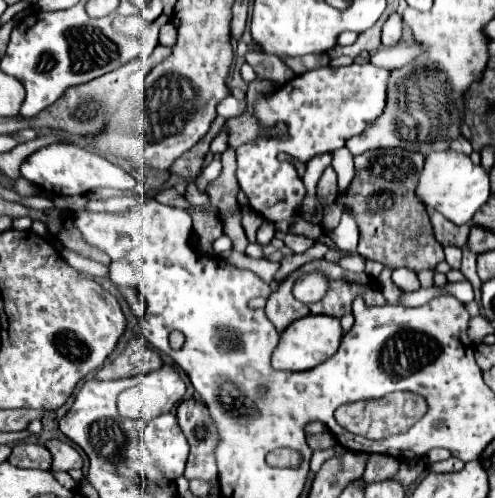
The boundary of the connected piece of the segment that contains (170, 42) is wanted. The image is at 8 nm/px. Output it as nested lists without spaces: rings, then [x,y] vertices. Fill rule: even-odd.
[[[168,22],[166,26],[162,26],[162,30],[160,30],[160,44],[162,46],[174,46],[176,43],[176,28]]]

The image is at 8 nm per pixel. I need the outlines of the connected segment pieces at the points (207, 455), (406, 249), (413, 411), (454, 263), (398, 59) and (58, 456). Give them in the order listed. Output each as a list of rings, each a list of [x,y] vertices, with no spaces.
[[[184,400],[178,406],[178,422],[180,428],[190,444],[190,456],[188,456],[188,464],[186,464],[186,472],[184,476],[188,480],[204,480],[204,482],[212,482],[218,476],[218,468],[214,462],[214,446],[218,444],[218,434],[214,430],[214,422],[210,418],[210,412],[206,410],[206,404],[200,400]]]
[[[378,148],[354,156],[356,174],[334,206],[324,208],[324,228],[338,226],[342,210],[350,210],[360,228],[358,252],[364,258],[376,260],[392,270],[408,268],[420,272],[436,268],[436,264],[444,260],[444,252],[434,238],[426,208],[414,198],[414,186],[418,184],[422,162],[424,156],[420,152],[402,148]]]
[[[392,392],[392,394],[378,398],[378,400],[344,404],[336,410],[336,420],[340,426],[344,426],[352,434],[360,434],[370,440],[382,440],[382,438],[410,430],[426,414],[426,410],[428,410],[428,404],[422,396],[418,396],[414,392]]]
[[[448,246],[444,248],[446,252],[446,262],[450,264],[452,270],[460,270],[460,262],[462,262],[462,250],[460,248],[454,248],[454,246]]]
[[[418,45],[394,46],[386,50],[381,48],[372,57],[370,56],[370,62],[378,67],[393,70],[411,63],[422,52],[424,49]]]
[[[48,440],[46,448],[52,454],[52,470],[64,470],[70,468],[82,468],[82,456],[66,442],[62,440]]]

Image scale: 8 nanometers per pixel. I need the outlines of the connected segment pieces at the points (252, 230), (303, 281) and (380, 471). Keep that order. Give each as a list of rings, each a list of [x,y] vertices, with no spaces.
[[[244,208],[244,210],[242,210],[242,226],[244,226],[246,236],[248,236],[250,242],[256,240],[256,230],[258,230],[258,226],[260,226],[262,222],[264,222],[262,214],[254,212],[252,208]]]
[[[314,270],[314,272],[302,274],[296,280],[292,294],[296,300],[300,300],[304,304],[314,304],[324,298],[326,290],[328,290],[328,276],[322,270]]]
[[[371,454],[363,478],[366,482],[383,481],[388,479],[388,474],[396,474],[400,462],[388,455]]]

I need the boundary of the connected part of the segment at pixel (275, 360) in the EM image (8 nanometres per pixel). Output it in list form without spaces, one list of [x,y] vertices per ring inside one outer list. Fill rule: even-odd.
[[[304,316],[296,322],[292,322],[282,334],[280,342],[272,354],[272,366],[276,370],[290,370],[290,372],[302,372],[310,370],[324,360],[328,360],[340,346],[342,340],[342,326],[340,320],[334,316]]]

